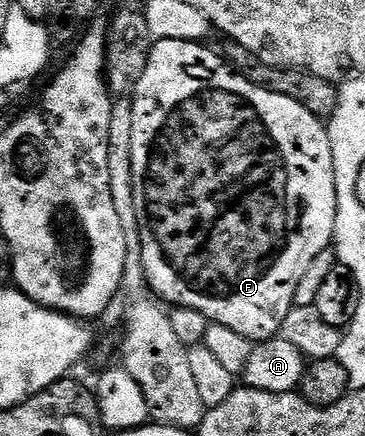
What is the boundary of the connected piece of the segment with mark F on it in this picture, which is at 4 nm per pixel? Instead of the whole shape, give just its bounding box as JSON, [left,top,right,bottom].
[133,40,337,342]

